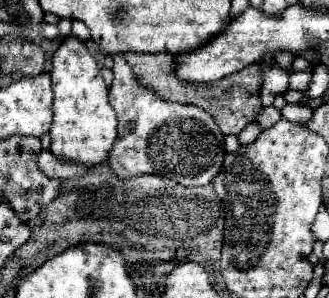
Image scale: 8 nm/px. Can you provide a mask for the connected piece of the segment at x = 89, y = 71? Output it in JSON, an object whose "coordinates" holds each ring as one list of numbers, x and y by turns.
{"coordinates":[[69,36,53,54,51,80,55,94,53,126,49,132,51,152,57,160,81,164,85,168,105,164,117,140,117,116,107,100,107,84,103,82,95,58,89,54,87,46,75,36]]}

